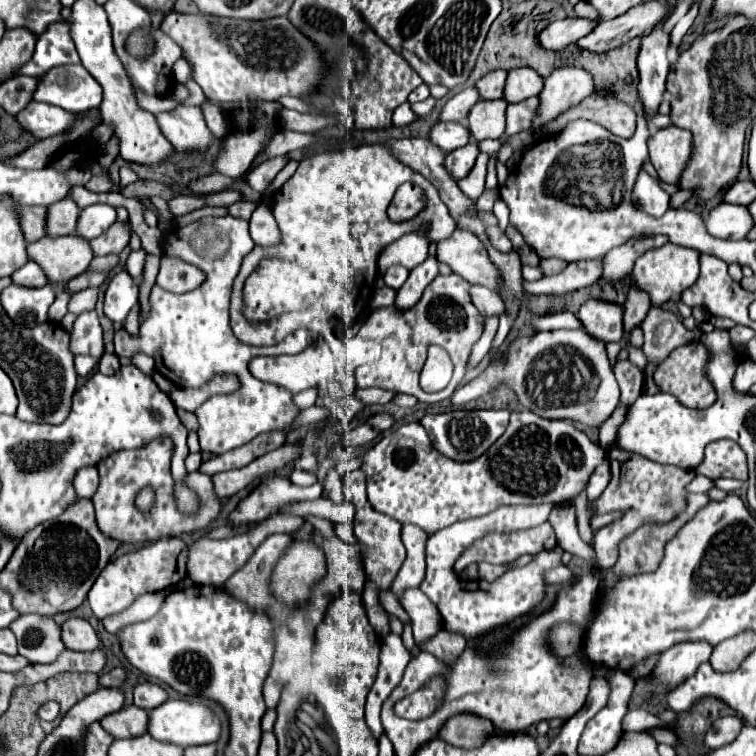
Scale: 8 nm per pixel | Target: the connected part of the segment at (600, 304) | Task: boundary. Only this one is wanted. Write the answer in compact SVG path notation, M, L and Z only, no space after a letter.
M587 300L577 316L585 332L603 342L621 342L625 336L623 308L615 302Z

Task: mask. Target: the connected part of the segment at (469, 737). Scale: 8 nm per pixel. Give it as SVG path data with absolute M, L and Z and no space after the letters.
M457 714L441 726L439 738L453 744L453 746L475 748L493 730L495 730L495 726L491 720L485 720L485 718L479 718L473 714Z

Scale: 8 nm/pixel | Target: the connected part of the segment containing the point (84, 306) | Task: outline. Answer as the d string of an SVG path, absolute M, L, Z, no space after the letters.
M85 288L85 290L75 292L69 302L69 312L77 314L77 312L93 310L97 304L97 294L99 294L99 288Z

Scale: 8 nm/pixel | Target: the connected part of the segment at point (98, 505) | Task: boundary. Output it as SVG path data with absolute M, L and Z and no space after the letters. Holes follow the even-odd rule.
M169 438L169 440L151 440L149 444L137 450L119 450L115 452L115 456L109 456L97 464L101 484L97 496L93 496L93 504L97 512L97 526L105 536L121 544L143 544L147 540L157 540L161 536L177 536L183 532L191 534L197 530L207 530L209 524L219 516L223 506L213 490L211 476L201 472L191 472L187 476L191 488L201 496L203 502L201 512L193 518L185 518L177 512L171 494L171 456L173 456L173 440ZM143 486L151 486L157 494L157 502L151 516L139 514L139 510L133 504L135 494Z

